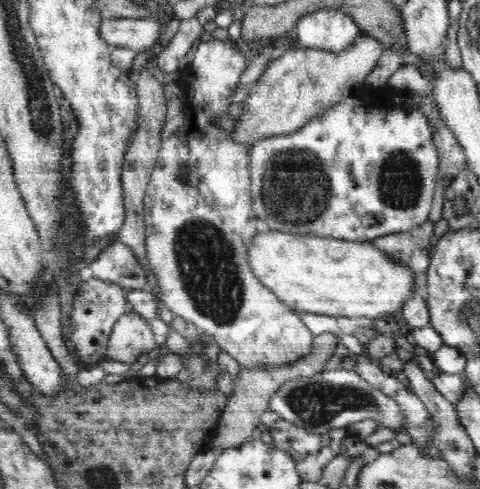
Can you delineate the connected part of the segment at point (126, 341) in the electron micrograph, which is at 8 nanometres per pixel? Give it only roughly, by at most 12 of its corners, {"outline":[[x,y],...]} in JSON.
{"outline":[[129,311],[108,339],[109,360],[133,364],[159,347],[147,320]]}

